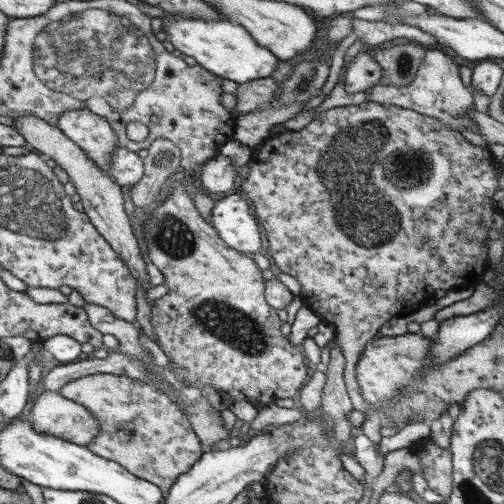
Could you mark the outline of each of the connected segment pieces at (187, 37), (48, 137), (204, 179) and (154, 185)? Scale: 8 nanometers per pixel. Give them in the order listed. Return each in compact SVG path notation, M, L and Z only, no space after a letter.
M169 13L167 15L167 18L161 18L165 25L162 30L167 33L165 43L168 47L179 50L183 56L192 56L198 65L201 65L211 74L217 75L219 78L225 78L225 80L231 80L231 82L239 85L251 80L257 80L257 78L270 77L275 72L278 58L269 49L259 45L249 35L249 32L245 31L245 28L227 21L210 22L202 19L189 19L184 15L171 15Z
M21 116L21 118L13 118L13 128L24 138L25 145L34 152L39 153L44 158L51 158L55 164L59 165L67 174L68 181L73 183L76 193L79 195L82 210L87 215L89 222L94 226L96 232L105 240L123 264L129 270L129 274L134 280L143 286L145 293L152 287L151 278L146 271L147 265L144 264L141 250L137 244L137 238L133 235L129 226L129 218L125 213L123 205L123 196L121 195L121 187L115 183L112 178L101 172L87 156L85 152L73 144L59 128L49 126L47 122L35 116Z
M217 156L212 160L202 164L199 174L201 187L208 193L219 194L225 192L233 186L233 178L236 175L233 172L233 166L227 156Z
M156 138L146 150L141 180L129 190L129 202L139 210L153 204L165 179L180 169L180 152L174 142Z

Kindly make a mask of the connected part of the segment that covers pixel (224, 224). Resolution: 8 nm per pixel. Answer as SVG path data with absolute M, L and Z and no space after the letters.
M232 193L213 202L209 216L209 224L219 239L242 253L257 253L261 246L258 222L250 207L244 196Z

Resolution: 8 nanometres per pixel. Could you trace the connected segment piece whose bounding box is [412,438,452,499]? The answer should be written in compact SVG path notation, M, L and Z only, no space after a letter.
M428 438L412 446L420 459L422 478L431 490L446 499L451 493L452 465L448 451L435 447Z

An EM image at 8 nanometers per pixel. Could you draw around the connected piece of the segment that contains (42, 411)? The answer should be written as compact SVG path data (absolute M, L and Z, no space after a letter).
M38 391L28 418L36 432L61 437L62 440L72 442L72 444L78 446L89 445L100 432L97 419L85 407L61 396L56 391Z

